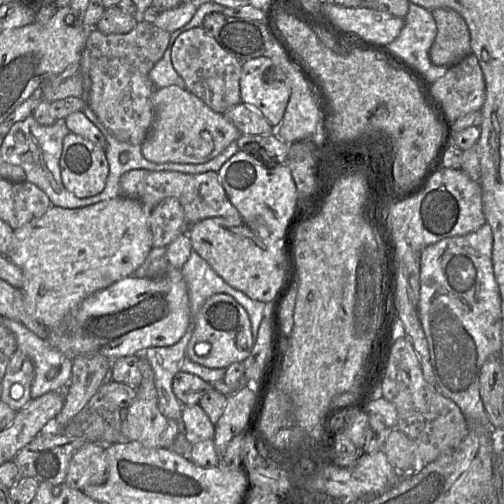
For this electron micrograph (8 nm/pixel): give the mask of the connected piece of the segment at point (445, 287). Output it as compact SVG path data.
M487 223L475 232L444 238L425 247L420 252L420 301L417 312L428 343L438 391L459 407L469 425L469 431L478 428L488 432L491 441L495 439L499 443L499 435L491 430L479 391L481 367L490 356L499 356L502 346L501 296L493 272L492 248L493 233Z

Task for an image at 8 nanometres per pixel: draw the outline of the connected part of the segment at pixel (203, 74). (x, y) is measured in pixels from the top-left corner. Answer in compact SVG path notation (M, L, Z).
M202 26L186 30L176 38L172 46L171 60L175 70L184 79L187 90L215 112L223 114L242 102L240 92L242 64L223 49Z

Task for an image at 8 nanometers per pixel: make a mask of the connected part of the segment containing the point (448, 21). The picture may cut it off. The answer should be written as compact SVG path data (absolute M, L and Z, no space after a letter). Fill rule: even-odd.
M437 8L431 11L437 27L429 57L437 66L451 67L472 53L469 28L456 11Z

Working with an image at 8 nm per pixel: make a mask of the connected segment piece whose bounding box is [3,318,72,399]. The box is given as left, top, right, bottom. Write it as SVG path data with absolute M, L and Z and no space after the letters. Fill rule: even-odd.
M4 318L3 322L14 335L17 349L26 354L34 364L32 399L51 391L64 391L71 380L72 359L20 322L9 318Z

